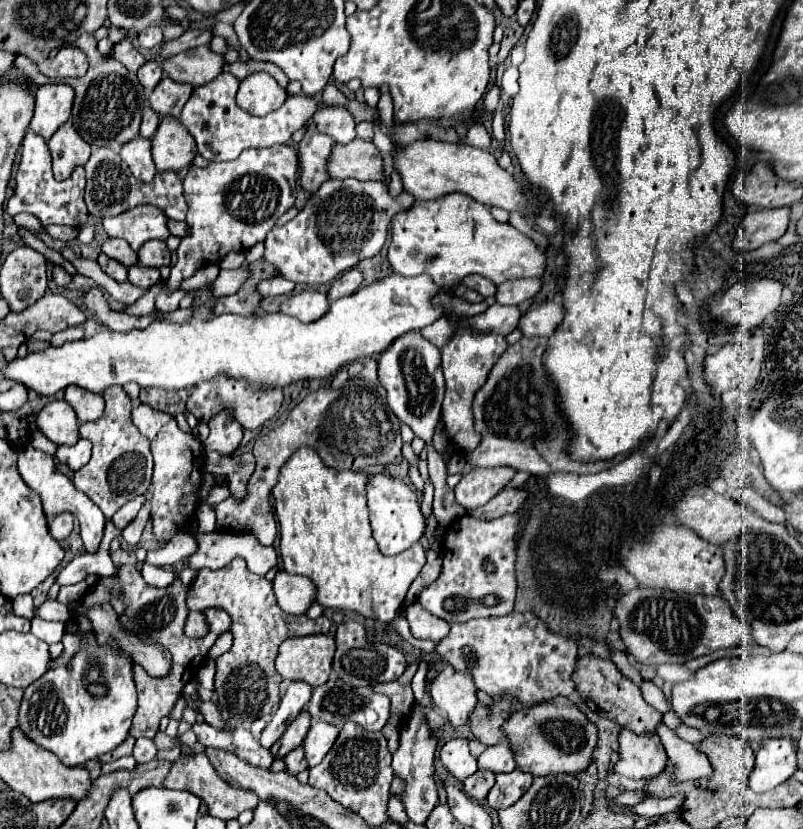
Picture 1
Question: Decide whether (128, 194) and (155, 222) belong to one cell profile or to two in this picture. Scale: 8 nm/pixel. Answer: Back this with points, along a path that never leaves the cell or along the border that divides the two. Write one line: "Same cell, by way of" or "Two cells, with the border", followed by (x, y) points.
Two cells, with the border (100, 224), (105, 218), (117, 217), (120, 213), (129, 211), (141, 204), (150, 204), (158, 207), (167, 218)

